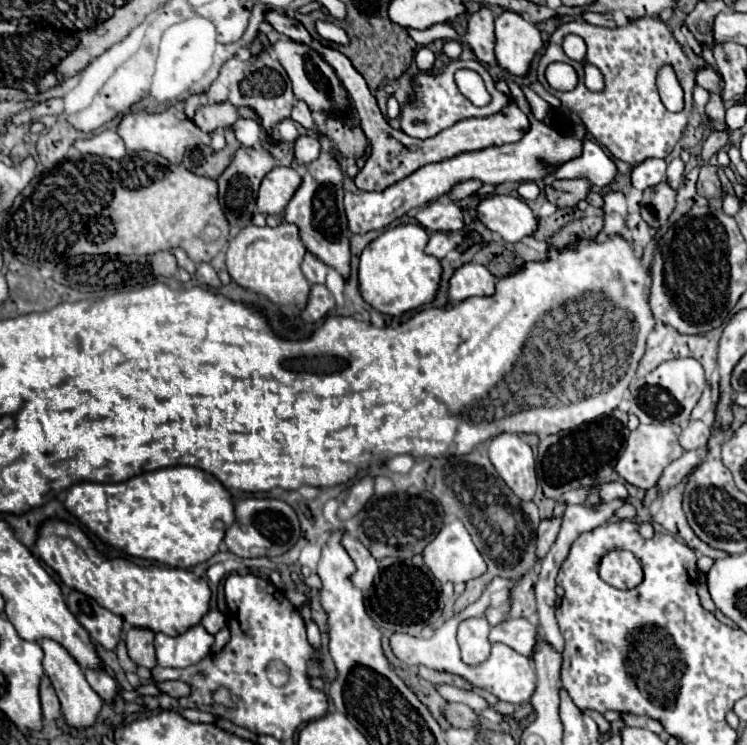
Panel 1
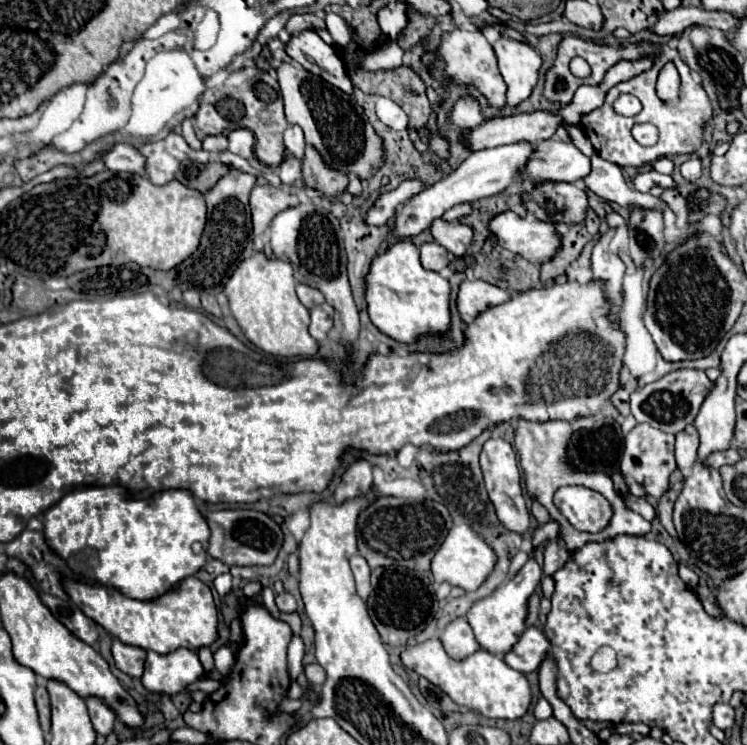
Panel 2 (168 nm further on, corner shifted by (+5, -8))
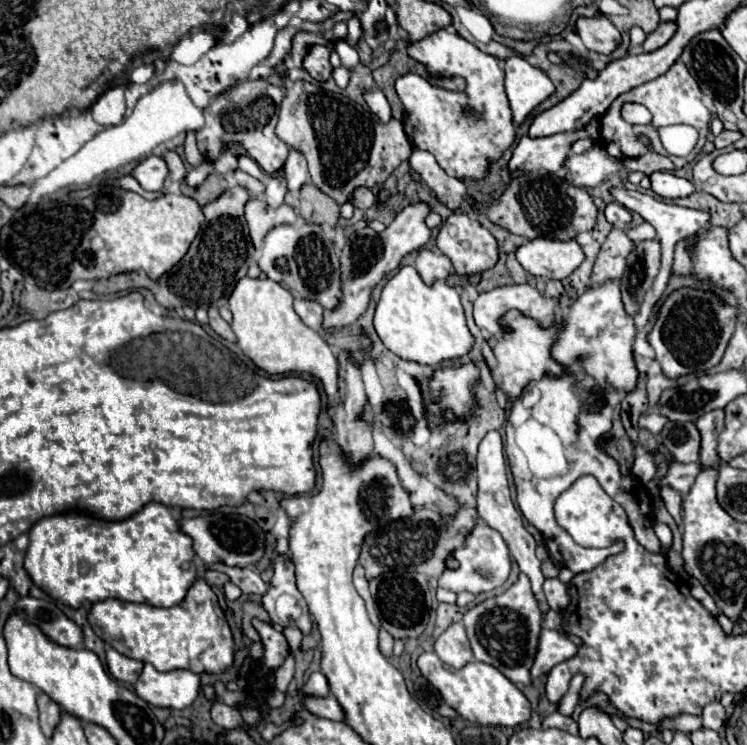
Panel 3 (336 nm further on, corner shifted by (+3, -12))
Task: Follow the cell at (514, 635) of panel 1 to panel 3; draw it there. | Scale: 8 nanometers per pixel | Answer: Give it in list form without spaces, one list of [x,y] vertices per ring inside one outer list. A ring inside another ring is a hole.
[[[543,630],[539,640],[539,650],[531,668],[531,676],[539,678],[541,674],[547,674],[553,666],[573,658],[577,654],[577,646],[557,630]]]

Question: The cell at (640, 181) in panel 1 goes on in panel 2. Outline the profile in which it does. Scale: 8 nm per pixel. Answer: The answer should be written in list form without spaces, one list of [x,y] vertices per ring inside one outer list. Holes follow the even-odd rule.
[[[655,170],[639,172],[639,174],[635,176],[633,184],[635,184],[635,188],[637,188],[639,192],[649,192],[653,186],[661,186],[661,188],[673,188],[673,186],[675,186],[675,182],[673,182],[671,176],[659,174],[659,172],[655,172]]]

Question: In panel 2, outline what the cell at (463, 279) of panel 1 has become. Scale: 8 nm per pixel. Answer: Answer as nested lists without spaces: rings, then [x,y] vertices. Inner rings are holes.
[[[463,280],[457,294],[457,310],[463,322],[471,322],[477,314],[487,310],[489,306],[503,304],[511,298],[511,294],[503,288],[497,288],[483,280]]]

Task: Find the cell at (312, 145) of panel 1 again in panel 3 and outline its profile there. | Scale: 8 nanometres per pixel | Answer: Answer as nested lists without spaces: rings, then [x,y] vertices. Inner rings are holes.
[[[275,176],[267,182],[267,188],[265,188],[265,200],[271,208],[277,208],[283,204],[283,198],[285,198],[285,192],[287,192],[287,186],[285,186],[285,180],[281,176]]]

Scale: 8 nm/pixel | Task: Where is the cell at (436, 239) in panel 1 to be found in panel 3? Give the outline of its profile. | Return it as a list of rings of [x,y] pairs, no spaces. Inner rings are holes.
[[[421,250],[415,260],[415,268],[425,284],[433,284],[437,280],[447,280],[453,266],[451,266],[451,260],[443,252]]]

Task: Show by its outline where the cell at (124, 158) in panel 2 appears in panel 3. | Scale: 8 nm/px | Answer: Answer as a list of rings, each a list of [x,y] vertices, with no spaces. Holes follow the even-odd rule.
[[[149,156],[137,168],[133,170],[133,178],[147,190],[147,192],[159,192],[163,188],[163,182],[169,174],[169,168],[161,156]]]

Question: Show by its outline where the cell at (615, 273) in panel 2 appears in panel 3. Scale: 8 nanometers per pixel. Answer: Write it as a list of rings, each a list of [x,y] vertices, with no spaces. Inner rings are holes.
[[[619,282],[589,288],[575,300],[567,316],[561,320],[559,336],[551,348],[553,360],[561,364],[565,372],[561,376],[545,374],[539,382],[531,382],[527,390],[537,390],[539,400],[531,408],[525,408],[521,396],[509,416],[511,426],[507,426],[505,454],[509,458],[517,492],[517,508],[527,522],[543,534],[549,558],[561,568],[569,568],[573,574],[589,572],[605,558],[615,556],[625,548],[623,542],[615,542],[609,548],[583,548],[555,522],[553,504],[557,496],[585,474],[595,476],[601,488],[625,508],[635,538],[645,550],[663,550],[653,532],[653,506],[649,506],[651,502],[645,502],[641,482],[623,476],[619,464],[601,448],[601,436],[613,426],[611,416],[615,408],[631,390],[635,390],[637,384],[639,372],[633,360],[633,342],[635,324],[621,304]]]

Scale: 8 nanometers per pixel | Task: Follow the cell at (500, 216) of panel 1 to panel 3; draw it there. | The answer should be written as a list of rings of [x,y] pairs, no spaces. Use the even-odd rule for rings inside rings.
[[[535,238],[517,248],[515,254],[519,264],[529,274],[549,280],[565,280],[585,260],[585,254],[577,240],[557,242],[547,238]]]

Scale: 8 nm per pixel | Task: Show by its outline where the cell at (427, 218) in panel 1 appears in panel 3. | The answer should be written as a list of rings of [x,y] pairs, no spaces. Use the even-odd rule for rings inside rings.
[[[451,214],[447,220],[443,220],[439,234],[437,234],[437,248],[453,262],[453,268],[457,274],[481,274],[489,268],[493,268],[499,260],[499,248],[495,236],[483,228],[477,220],[469,218],[467,214]]]

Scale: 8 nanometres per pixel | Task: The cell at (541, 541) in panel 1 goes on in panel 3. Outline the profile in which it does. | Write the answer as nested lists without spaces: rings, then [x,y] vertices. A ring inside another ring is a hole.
[[[521,574],[517,584],[513,584],[497,598],[489,598],[467,610],[467,614],[463,616],[463,624],[471,642],[473,656],[479,662],[495,666],[513,684],[523,684],[523,686],[533,684],[533,678],[529,676],[529,668],[533,666],[533,656],[537,654],[541,612],[533,598],[531,582],[525,574]]]

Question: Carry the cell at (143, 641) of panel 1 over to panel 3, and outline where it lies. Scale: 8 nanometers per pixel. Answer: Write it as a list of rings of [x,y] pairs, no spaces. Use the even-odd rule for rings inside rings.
[[[107,648],[107,668],[109,668],[109,674],[121,682],[129,682],[129,684],[135,684],[139,674],[141,674],[141,668],[143,668],[143,662],[139,660],[131,660],[123,654],[119,654],[117,650],[113,648]]]

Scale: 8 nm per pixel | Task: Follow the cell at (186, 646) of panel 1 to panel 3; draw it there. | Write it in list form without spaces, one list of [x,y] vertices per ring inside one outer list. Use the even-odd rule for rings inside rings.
[[[151,664],[143,666],[143,672],[135,684],[137,696],[157,708],[181,710],[193,704],[199,694],[199,676],[189,670],[157,672]]]

